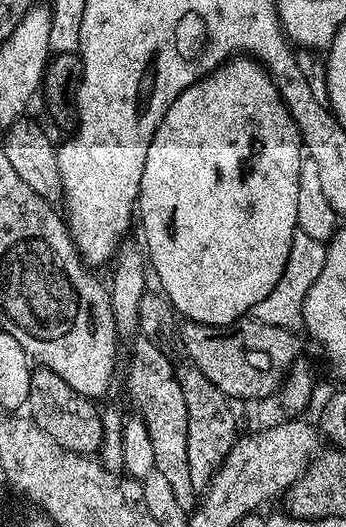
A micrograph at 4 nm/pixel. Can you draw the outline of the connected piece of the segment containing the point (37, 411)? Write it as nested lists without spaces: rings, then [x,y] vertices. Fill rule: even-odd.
[[[39,367],[31,374],[26,408],[37,427],[51,435],[62,447],[84,455],[95,455],[103,448],[103,413],[90,397],[81,395],[53,371]]]

